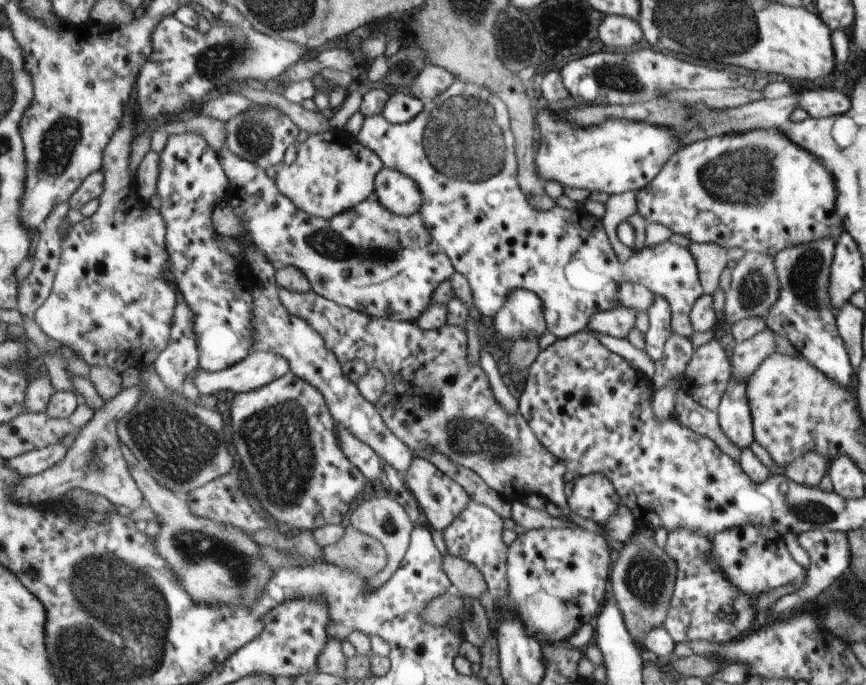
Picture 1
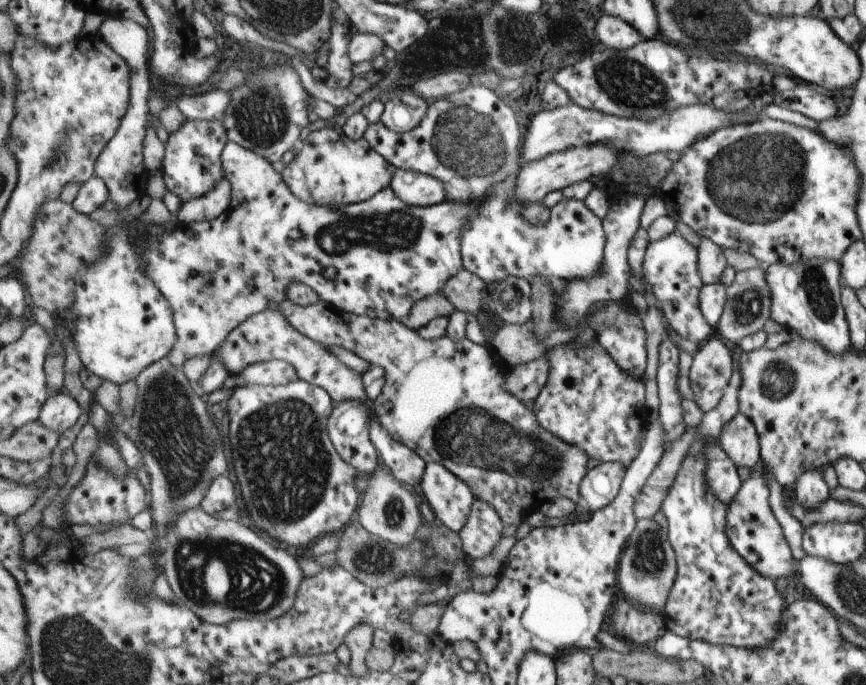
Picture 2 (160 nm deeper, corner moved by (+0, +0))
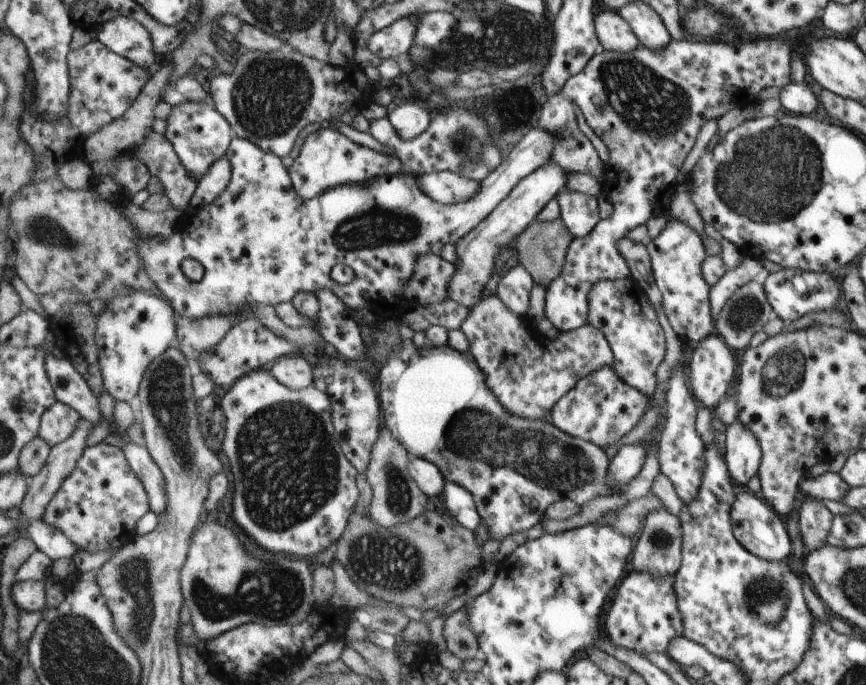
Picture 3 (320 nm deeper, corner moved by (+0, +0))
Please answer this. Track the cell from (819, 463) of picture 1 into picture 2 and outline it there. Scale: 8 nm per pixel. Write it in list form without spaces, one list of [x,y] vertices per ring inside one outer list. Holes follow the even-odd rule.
[[[806,471],[795,483],[794,500],[803,507],[817,507],[830,496],[829,487],[821,471]]]

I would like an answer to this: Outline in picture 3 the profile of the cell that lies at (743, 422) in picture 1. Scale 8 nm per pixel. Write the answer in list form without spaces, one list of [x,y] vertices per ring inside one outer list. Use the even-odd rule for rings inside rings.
[[[737,421],[726,425],[725,455],[726,469],[734,484],[746,485],[755,474],[760,465],[760,448],[754,434]]]

